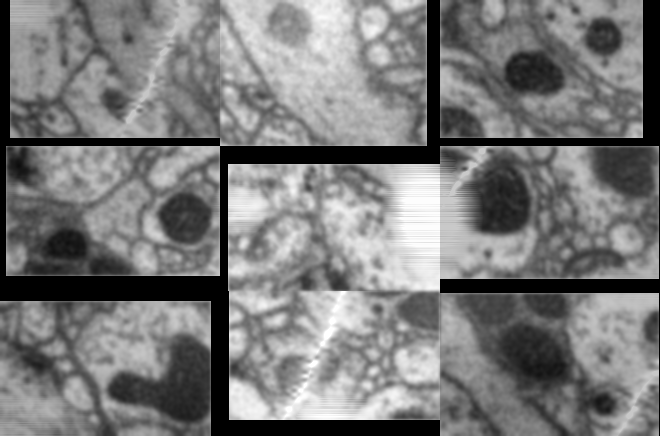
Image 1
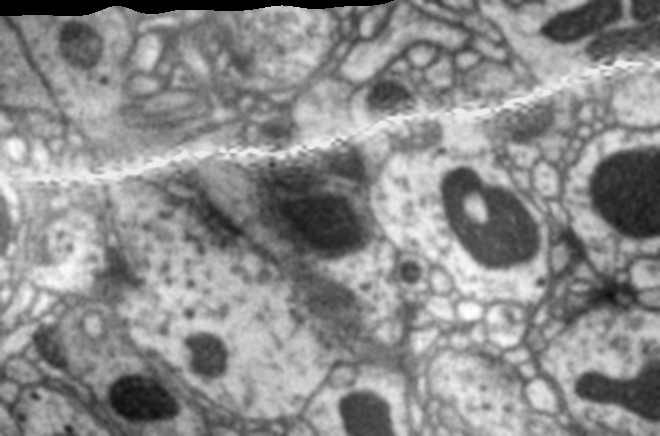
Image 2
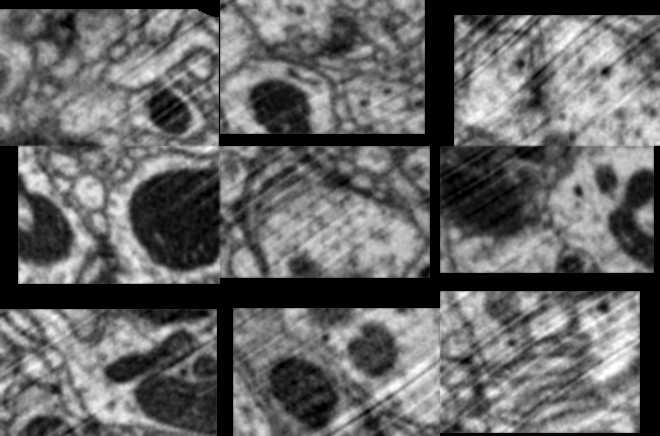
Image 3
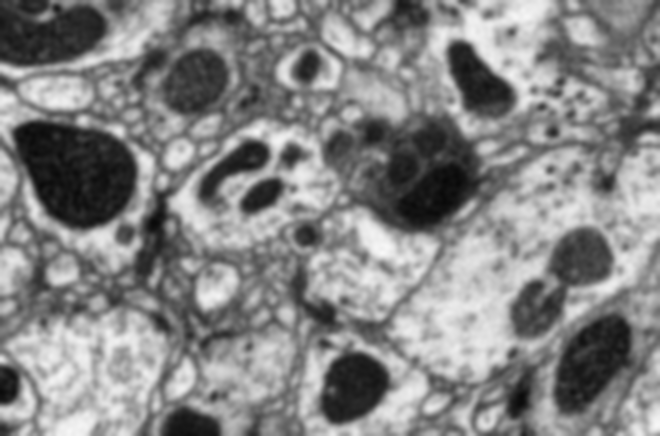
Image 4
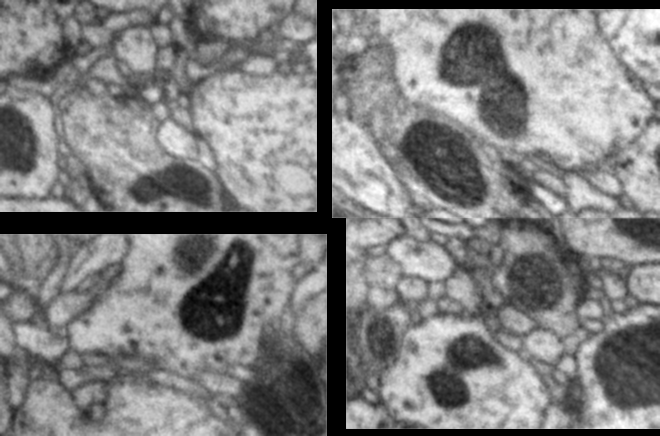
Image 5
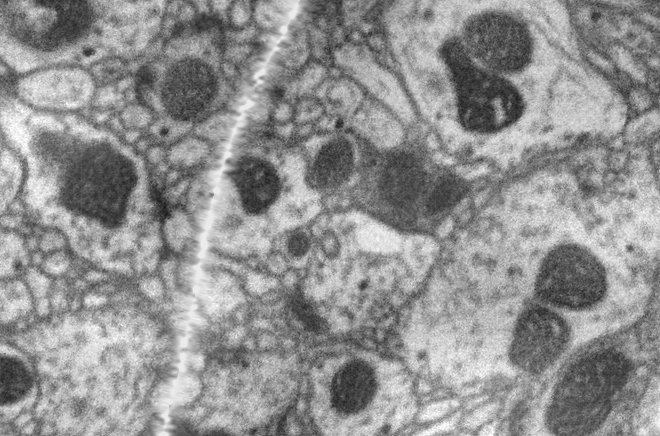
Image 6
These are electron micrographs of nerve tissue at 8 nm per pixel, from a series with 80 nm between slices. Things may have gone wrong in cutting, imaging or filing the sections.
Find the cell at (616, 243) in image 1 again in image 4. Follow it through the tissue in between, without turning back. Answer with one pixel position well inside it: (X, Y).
(66, 269)

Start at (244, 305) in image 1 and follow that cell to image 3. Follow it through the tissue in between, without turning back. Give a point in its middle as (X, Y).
(144, 65)

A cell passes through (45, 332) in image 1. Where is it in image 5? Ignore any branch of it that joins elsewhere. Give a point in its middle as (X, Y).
(136, 47)

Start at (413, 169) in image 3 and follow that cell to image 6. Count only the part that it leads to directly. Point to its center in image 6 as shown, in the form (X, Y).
(0, 253)

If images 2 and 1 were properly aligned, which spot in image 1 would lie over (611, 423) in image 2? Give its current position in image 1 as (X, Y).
(144, 424)

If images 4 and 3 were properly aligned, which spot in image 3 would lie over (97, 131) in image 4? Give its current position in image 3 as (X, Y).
(168, 172)

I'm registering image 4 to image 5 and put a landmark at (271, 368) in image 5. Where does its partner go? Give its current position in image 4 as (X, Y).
(438, 153)

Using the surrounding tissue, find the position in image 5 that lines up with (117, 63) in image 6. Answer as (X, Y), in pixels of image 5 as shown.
(602, 260)

